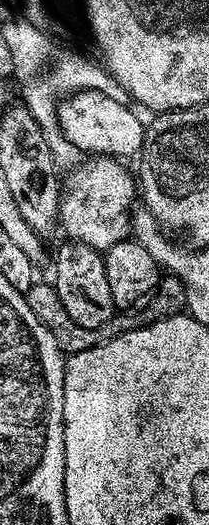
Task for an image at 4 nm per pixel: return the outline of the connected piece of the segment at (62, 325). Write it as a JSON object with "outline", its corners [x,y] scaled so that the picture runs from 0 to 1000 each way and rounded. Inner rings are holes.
{"outline":[[[775,524],[751,537],[751,547],[732,550],[689,577],[584,592],[574,598],[545,598],[512,613],[493,613],[493,621],[469,625],[421,625],[378,621],[378,613],[340,613],[321,590],[301,590],[301,575],[282,575],[282,560],[254,549],[249,539],[167,537],[144,545],[134,556],[115,558],[115,568],[129,583],[148,583],[148,598],[167,598],[167,606],[187,606],[187,613],[206,613],[206,621],[225,621],[225,629],[244,629],[297,672],[344,674],[474,659],[498,648],[526,648],[536,640],[555,640],[584,629],[679,625],[689,617],[737,617],[751,610],[852,600],[885,587],[885,547],[866,541],[856,528]]]}

